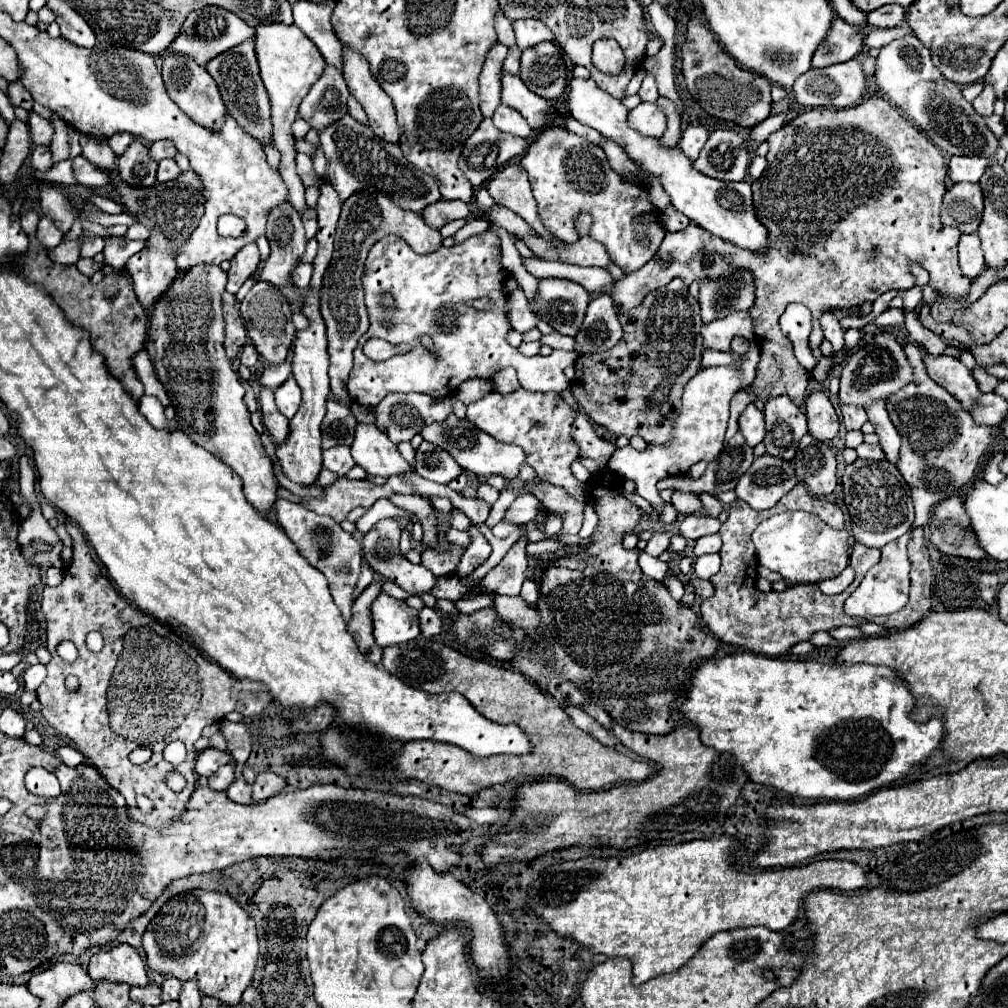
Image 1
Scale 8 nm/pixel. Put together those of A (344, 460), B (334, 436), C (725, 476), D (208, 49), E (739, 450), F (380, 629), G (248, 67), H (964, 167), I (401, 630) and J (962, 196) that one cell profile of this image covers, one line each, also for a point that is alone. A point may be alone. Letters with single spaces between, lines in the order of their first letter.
A
B
C E
D
F I
G
H
J

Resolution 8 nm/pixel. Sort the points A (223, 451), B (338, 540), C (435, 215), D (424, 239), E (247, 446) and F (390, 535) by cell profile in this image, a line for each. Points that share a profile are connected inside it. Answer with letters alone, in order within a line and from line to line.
A E
B
C
D
F

